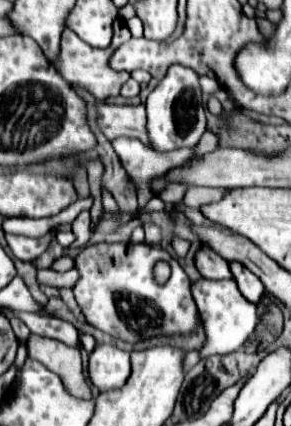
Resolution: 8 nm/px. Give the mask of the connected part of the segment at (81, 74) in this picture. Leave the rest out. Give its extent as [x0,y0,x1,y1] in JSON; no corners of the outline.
[50,17,130,101]

